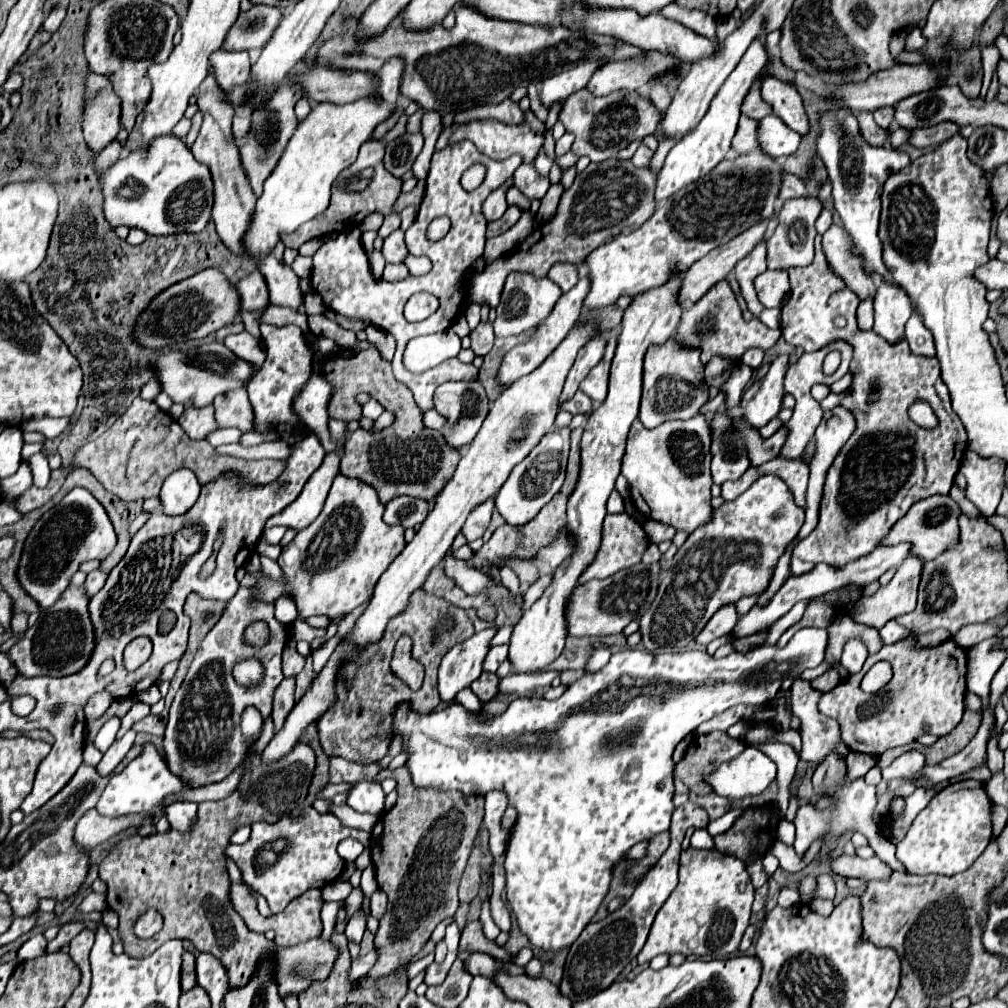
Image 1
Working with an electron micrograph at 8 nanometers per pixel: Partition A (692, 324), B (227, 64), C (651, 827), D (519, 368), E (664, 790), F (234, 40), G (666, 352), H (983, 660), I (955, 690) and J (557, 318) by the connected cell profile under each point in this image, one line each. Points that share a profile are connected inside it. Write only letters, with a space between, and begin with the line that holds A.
A
B
C E
D J
F
G
H
I

